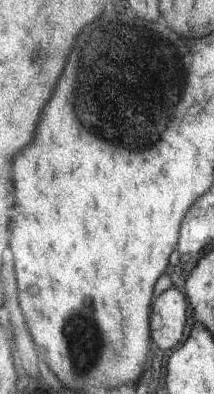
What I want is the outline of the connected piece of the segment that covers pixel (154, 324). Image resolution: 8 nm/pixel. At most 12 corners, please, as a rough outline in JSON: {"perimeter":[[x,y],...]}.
{"perimeter":[[165,289],[151,305],[151,343],[158,352],[179,343],[185,296]]}

